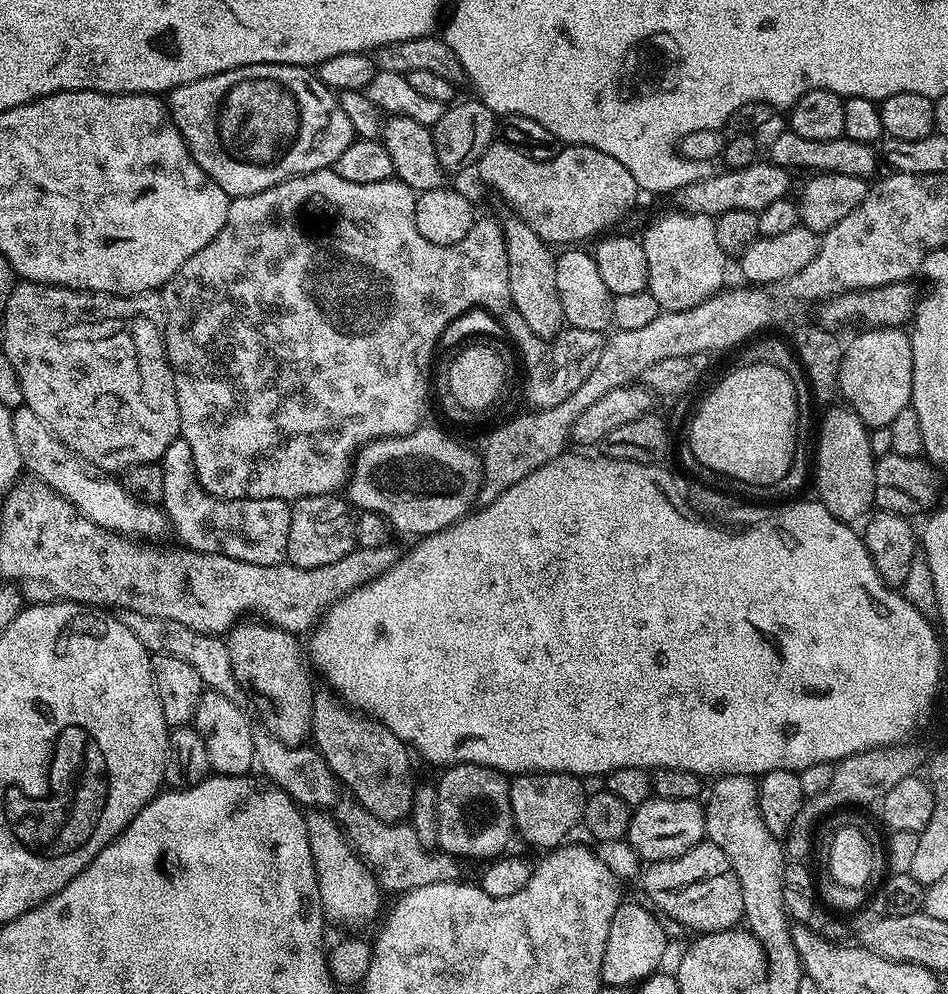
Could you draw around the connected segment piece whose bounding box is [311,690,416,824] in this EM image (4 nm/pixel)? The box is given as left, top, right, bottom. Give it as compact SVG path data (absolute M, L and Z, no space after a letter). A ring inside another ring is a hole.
M330 690L330 692L320 692L317 691L312 698L312 735L311 739L314 741L314 747L316 751L322 754L322 758L330 766L330 770L341 782L341 785L347 791L352 793L352 797L360 803L366 810L370 810L370 814L374 814L374 818L378 818L382 822L387 824L399 824L401 822L407 821L412 815L412 799L416 793L414 787L414 779L412 780L412 760L408 755L410 755L410 749L407 744L403 744L395 734L389 730L387 726L383 724L380 720L376 720L375 717L365 714L363 711L357 710L355 707L349 706L335 691Z

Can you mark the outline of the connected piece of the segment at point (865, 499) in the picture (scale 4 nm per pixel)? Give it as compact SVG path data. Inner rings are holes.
M843 406L844 408L832 408L824 416L824 421L820 424L820 441L816 444L816 492L820 503L824 504L828 501L830 496L848 496L848 522L863 521L865 517L873 511L876 495L874 494L874 470L876 469L877 457L872 454L872 447L870 446L870 429L867 424L862 422L862 418L857 414L855 409L851 406Z

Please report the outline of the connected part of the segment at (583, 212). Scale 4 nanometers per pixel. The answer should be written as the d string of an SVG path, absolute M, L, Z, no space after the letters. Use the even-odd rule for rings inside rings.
M493 142L482 154L478 171L549 246L576 246L584 242L580 240L615 229L612 227L635 206L638 197L634 174L618 158L581 144L561 147L553 160L535 160L514 146Z

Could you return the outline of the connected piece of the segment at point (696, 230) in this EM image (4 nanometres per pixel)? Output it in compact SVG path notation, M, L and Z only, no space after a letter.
M668 212L652 220L639 242L645 248L648 267L647 291L654 294L661 309L677 312L698 306L706 298L725 287L724 267L729 257L718 246L716 222L713 217L701 212Z

